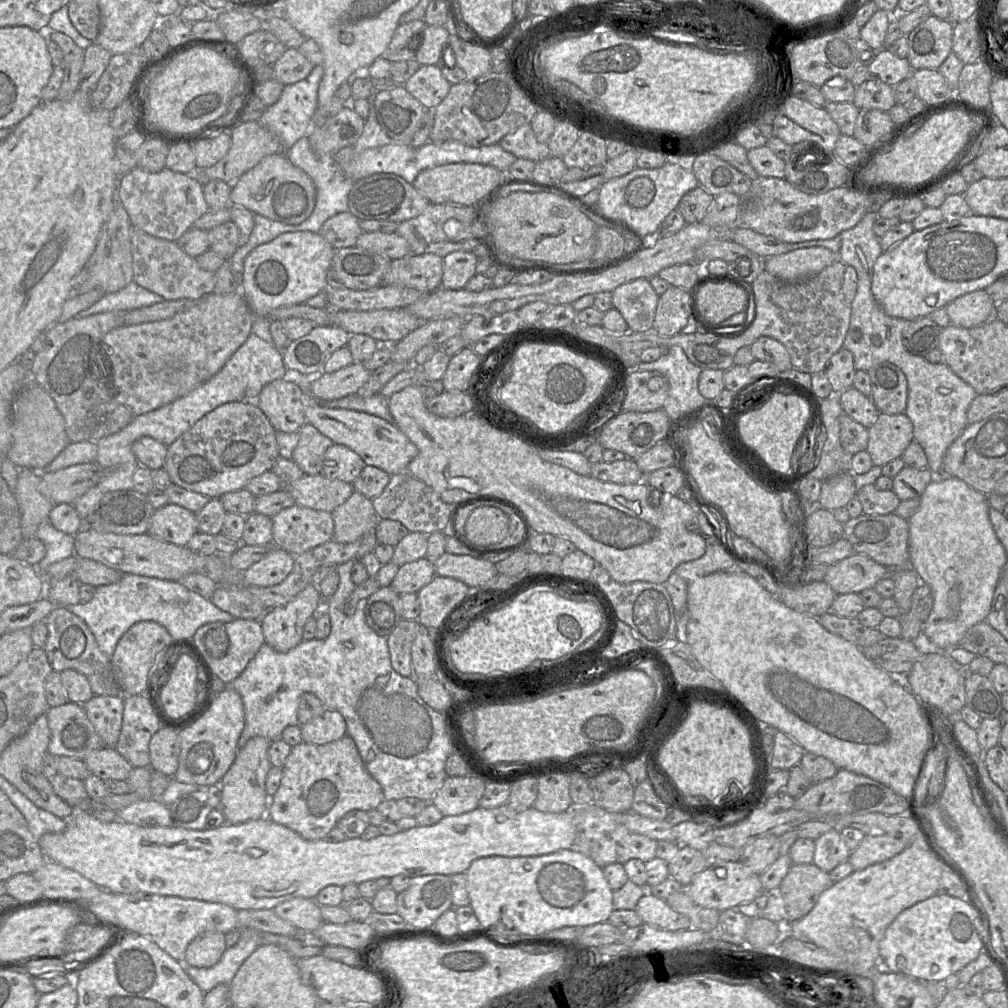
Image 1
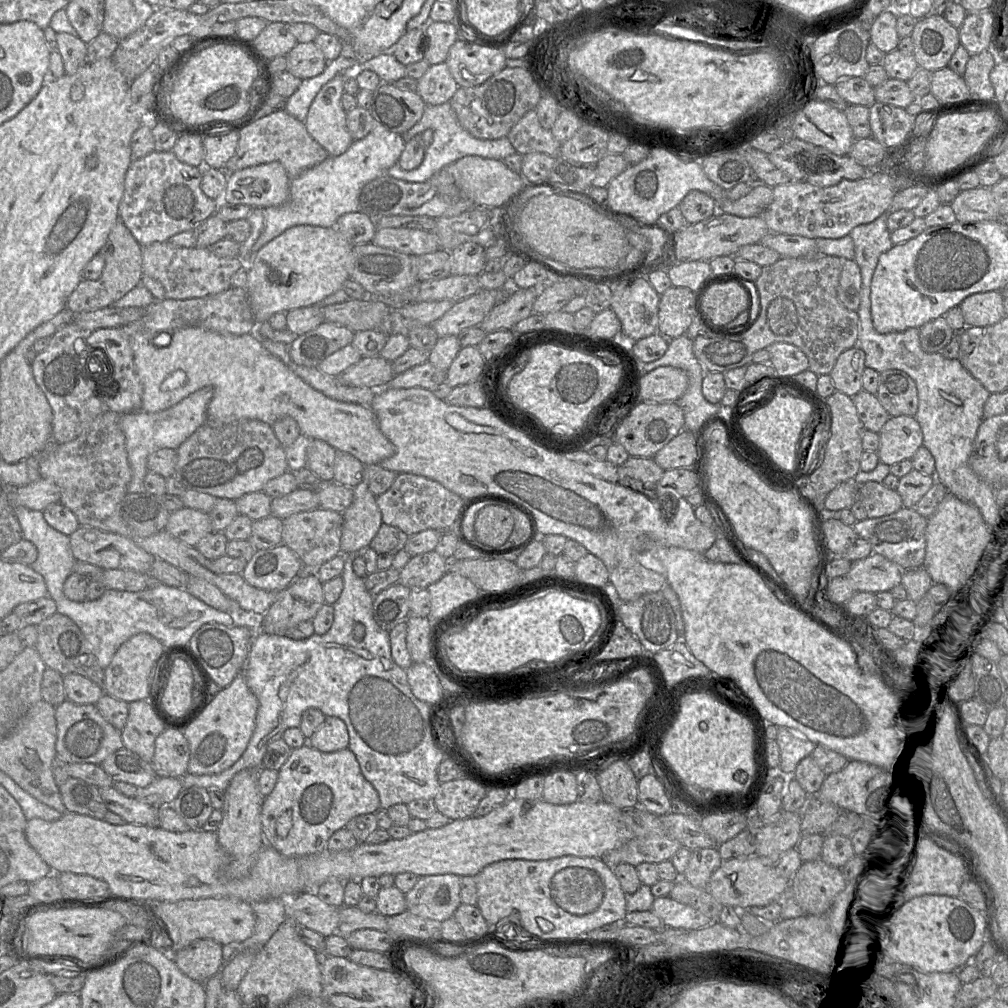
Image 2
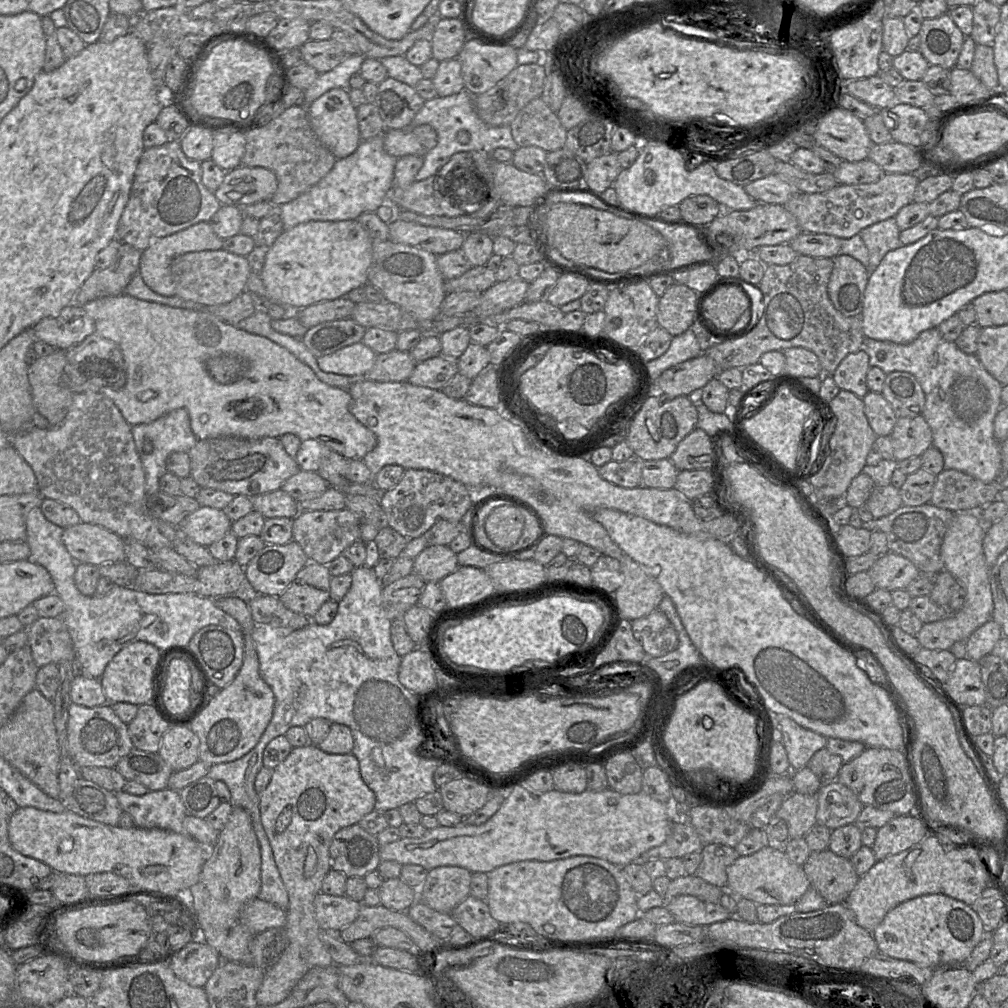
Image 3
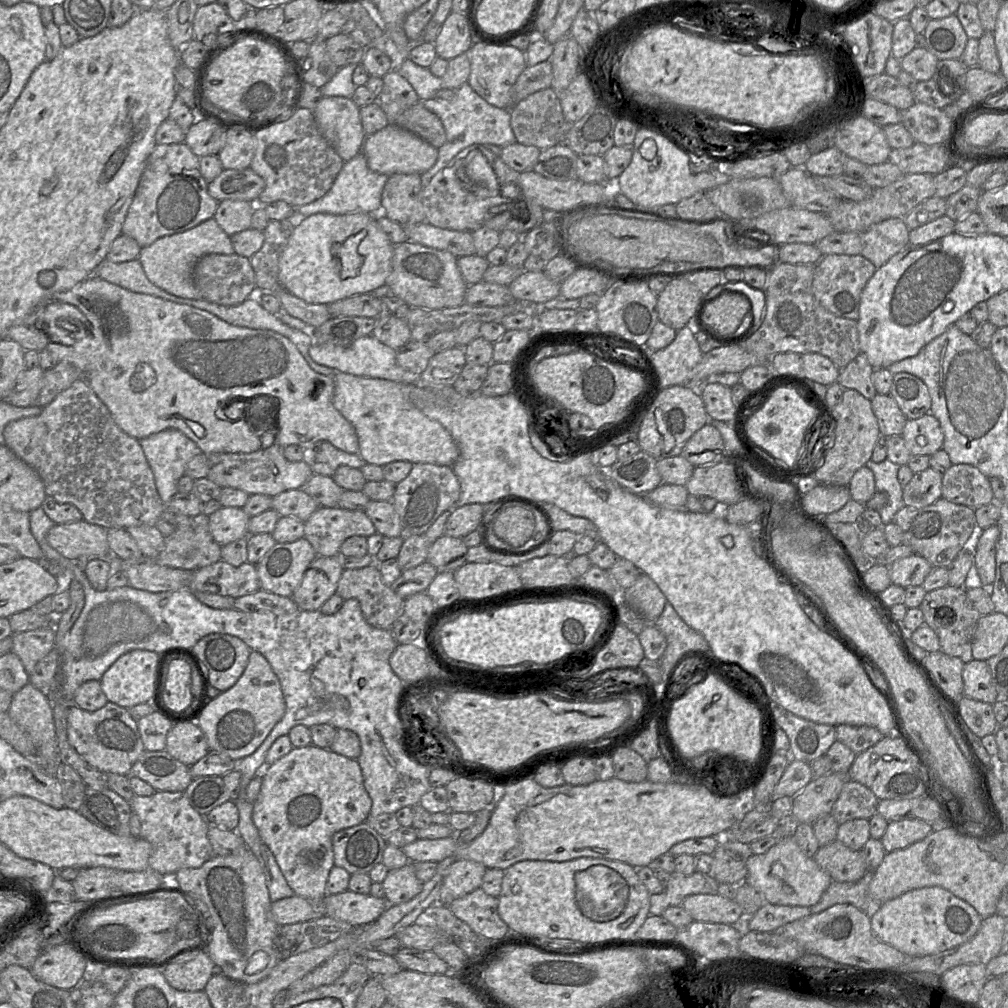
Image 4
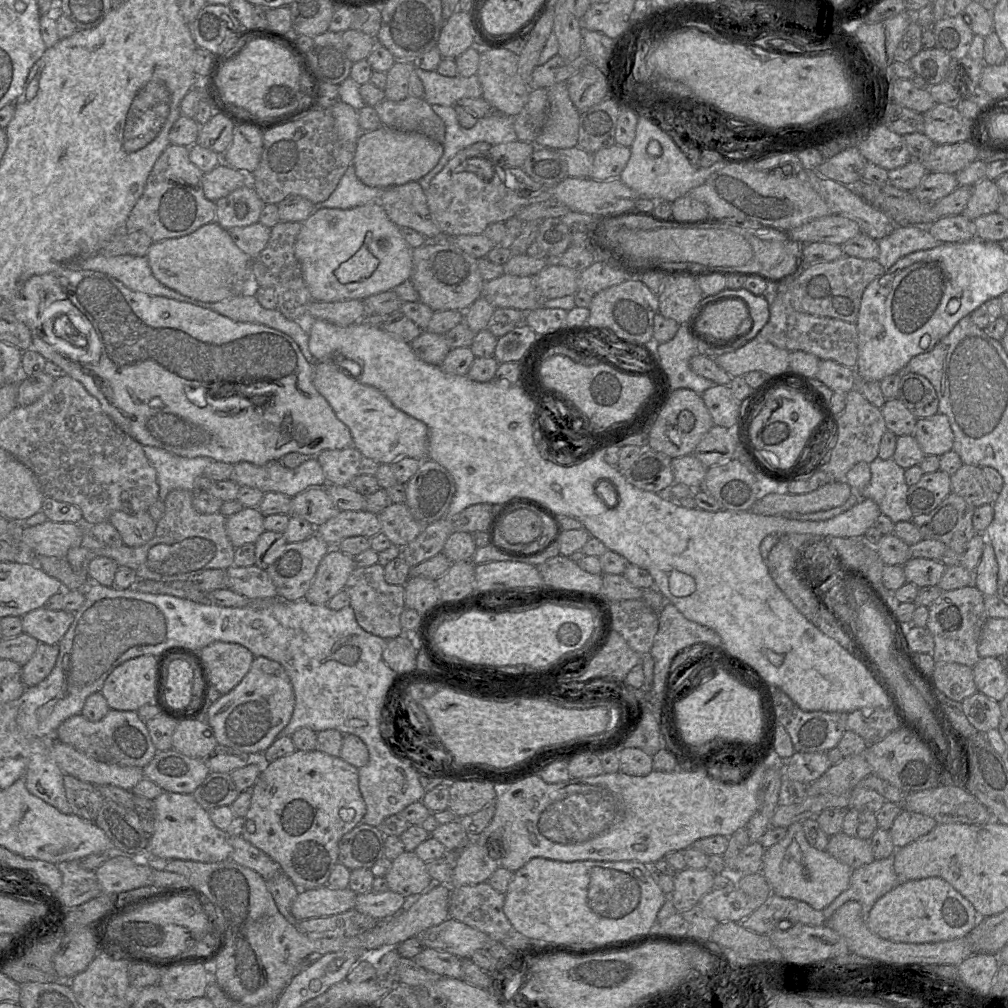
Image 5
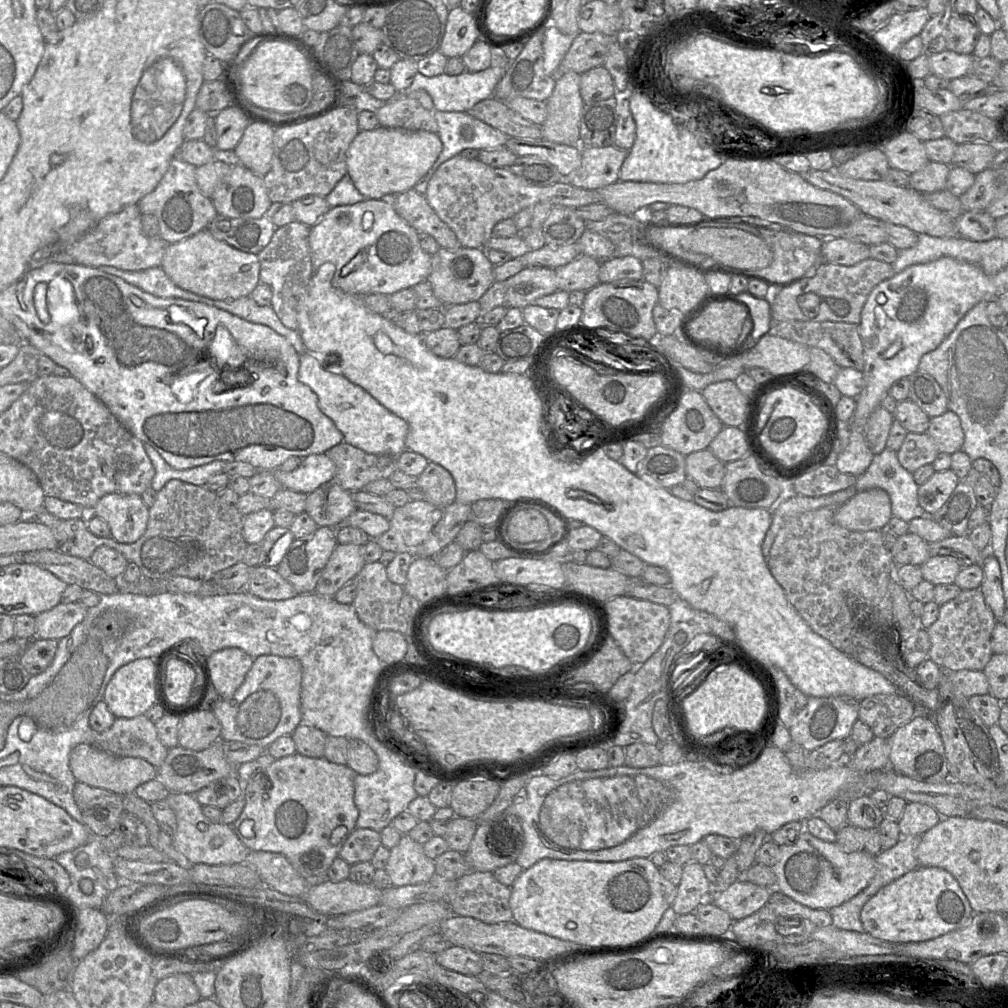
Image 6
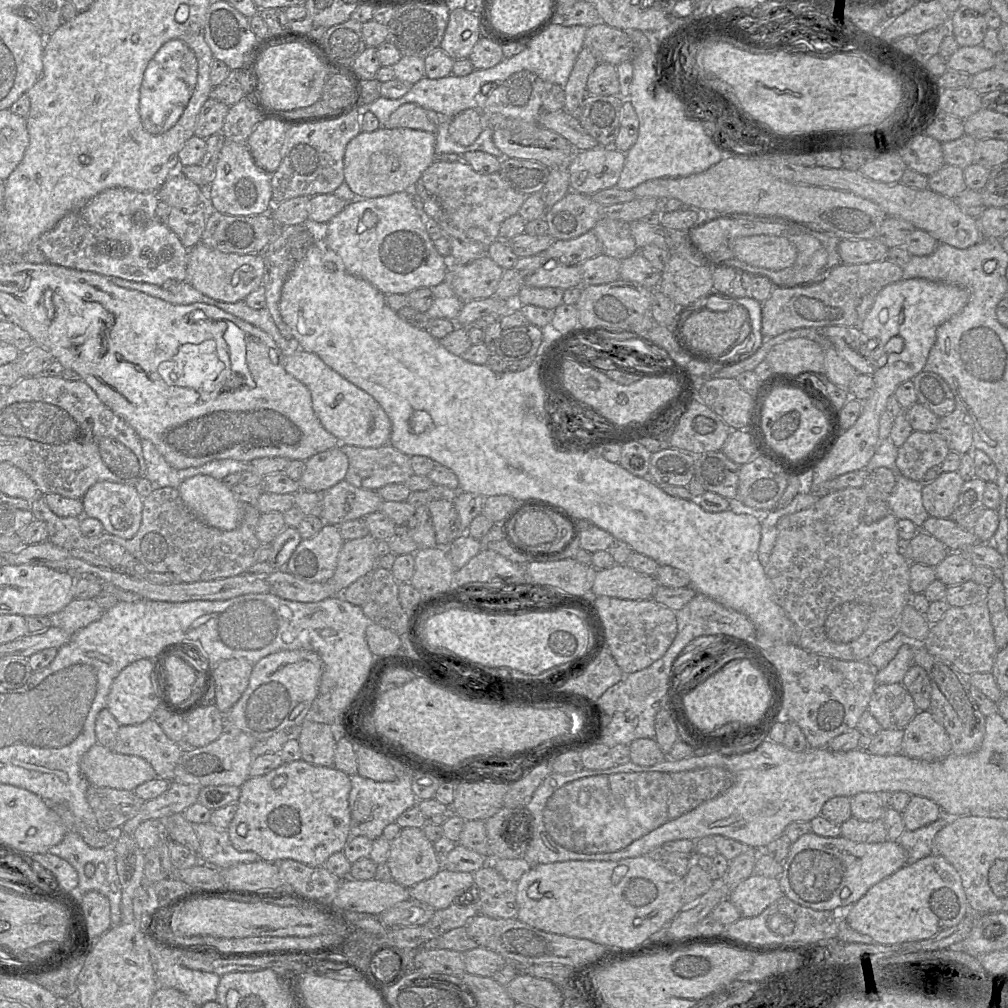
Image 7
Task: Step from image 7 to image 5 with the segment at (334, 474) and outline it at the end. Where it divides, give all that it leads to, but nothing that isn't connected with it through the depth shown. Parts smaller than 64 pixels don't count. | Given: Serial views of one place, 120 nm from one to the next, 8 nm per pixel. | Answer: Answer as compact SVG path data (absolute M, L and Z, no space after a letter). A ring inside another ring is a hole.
M308 457L300 466L287 468L273 460L263 465L238 462L233 466L231 480L240 486L250 486L267 492L294 497L312 486L327 484L322 466L316 457Z

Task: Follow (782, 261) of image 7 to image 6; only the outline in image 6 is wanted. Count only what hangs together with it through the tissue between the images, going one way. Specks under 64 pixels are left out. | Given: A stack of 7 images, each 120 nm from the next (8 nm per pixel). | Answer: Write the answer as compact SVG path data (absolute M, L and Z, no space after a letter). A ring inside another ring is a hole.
M703 227L694 229L688 236L685 237L685 249L689 249L696 253L707 255L714 259L716 265L741 268L745 270L756 270L767 267L772 262L772 251L768 245L761 239L752 234L740 229L733 228L717 228L717 227Z

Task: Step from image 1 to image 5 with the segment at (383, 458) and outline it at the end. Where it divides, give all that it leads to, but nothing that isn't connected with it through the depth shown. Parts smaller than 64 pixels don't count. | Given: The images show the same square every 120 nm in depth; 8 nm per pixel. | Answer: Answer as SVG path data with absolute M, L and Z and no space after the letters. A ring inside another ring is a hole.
M59 268L55 271L41 274L41 275L33 275L30 278L28 278L19 288L13 302L13 306L11 309L12 313L15 315L15 317L23 322L27 327L30 329L32 333L32 349L40 353L45 359L54 362L56 365L58 365L64 372L65 374L68 374L71 376L73 379L79 381L85 389L88 391L90 395L95 397L103 411L112 419L112 421L121 429L123 430L126 434L131 436L133 439L138 441L142 446L148 445L148 446L153 446L156 448L160 448L163 450L166 450L170 453L173 453L175 455L181 456L181 457L186 457L186 458L196 458L196 457L210 457L215 461L221 461L221 462L227 462L231 464L236 464L238 462L249 462L255 465L263 465L266 464L269 461L273 460L281 460L285 455L291 453L291 452L298 452L301 453L307 457L317 457L322 451L324 450L334 450L334 449L344 449L347 447L350 447L353 445L353 440L352 440L352 435L349 430L349 428L341 422L337 416L335 415L333 409L327 402L327 400L321 395L321 394L315 394L315 391L312 388L312 382L313 382L313 365L311 365L304 355L302 354L299 346L296 344L296 342L287 334L265 326L263 324L253 324L253 323L245 323L245 322L237 322L233 321L230 318L223 316L213 310L206 309L206 308L201 308L199 306L195 306L193 304L189 304L186 302L180 302L174 299L170 299L167 297L163 296L151 296L143 292L136 292L133 291L129 288L127 288L124 284L122 284L120 281L117 279L99 272L99 271L93 271L93 270L84 270L84 269L70 269L70 268ZM61 316L67 316L70 318L70 321L66 324L63 324L61 326L61 329L65 328L71 328L72 332L71 333L64 333L65 331L62 331L62 335L57 336L54 331L54 325L55 321L57 320L57 323L61 321L61 319L58 319ZM74 329L78 329L79 331L82 332L83 337L85 337L88 340L88 346L87 346L87 341L79 341L76 337L72 334Z

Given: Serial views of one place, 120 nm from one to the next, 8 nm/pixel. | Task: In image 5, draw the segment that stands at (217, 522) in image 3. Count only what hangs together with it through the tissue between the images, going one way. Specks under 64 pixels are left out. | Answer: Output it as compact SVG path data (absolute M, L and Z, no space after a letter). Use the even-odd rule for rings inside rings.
M244 507L226 519L226 531L232 545L237 548L246 543L255 543L265 531L265 516L257 507Z

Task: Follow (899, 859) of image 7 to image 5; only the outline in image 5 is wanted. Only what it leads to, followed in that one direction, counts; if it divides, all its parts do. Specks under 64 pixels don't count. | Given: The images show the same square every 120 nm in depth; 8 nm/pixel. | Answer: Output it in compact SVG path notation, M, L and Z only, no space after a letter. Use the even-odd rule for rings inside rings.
M794 822L781 841L765 850L761 872L773 894L794 898L816 910L823 910L848 888L853 870L827 851L812 847L805 837L802 822Z

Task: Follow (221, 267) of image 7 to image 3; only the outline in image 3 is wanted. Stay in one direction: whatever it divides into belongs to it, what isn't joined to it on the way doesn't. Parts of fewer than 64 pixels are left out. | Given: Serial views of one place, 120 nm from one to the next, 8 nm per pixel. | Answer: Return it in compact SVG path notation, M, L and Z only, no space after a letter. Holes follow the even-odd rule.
M209 221L196 223L166 237L158 238L151 243L148 248L142 251L139 273L146 285L157 294L167 297L175 296L175 284L170 271L171 261L176 256L187 252L222 249L223 240L215 234Z

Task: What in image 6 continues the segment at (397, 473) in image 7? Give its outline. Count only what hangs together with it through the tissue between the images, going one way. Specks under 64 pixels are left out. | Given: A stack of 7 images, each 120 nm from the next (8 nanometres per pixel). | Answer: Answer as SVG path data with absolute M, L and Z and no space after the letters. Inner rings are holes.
M342 442L325 452L336 465L335 481L349 491L360 491L370 482L389 479L397 470L397 457L369 454Z

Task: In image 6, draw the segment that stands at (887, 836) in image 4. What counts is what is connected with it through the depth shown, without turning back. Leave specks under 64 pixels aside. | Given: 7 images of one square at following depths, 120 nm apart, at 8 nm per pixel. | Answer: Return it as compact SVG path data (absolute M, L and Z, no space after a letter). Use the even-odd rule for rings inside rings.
M908 802L898 820L901 836L923 835L942 818L942 815L927 804Z

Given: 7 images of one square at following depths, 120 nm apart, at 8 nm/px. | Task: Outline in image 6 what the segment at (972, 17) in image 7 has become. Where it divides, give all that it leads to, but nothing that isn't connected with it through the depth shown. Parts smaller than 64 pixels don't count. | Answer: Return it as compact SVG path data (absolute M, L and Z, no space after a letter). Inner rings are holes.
M953 14L950 17L941 35L946 41L947 50L972 54L981 32L975 23L959 15L961 14Z

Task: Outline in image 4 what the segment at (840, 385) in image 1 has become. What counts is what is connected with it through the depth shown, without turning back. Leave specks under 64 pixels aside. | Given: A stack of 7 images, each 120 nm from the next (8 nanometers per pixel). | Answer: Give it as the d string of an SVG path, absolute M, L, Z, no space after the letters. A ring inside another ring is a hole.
M859 353L844 368L840 369L838 383L844 389L854 389L865 398L872 400L877 391L872 382L875 369L863 353Z

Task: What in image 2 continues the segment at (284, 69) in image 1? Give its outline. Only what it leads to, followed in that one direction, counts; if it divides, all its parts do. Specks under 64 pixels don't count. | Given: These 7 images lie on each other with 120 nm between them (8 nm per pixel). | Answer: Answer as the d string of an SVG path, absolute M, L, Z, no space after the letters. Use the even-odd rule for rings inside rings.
M313 41L297 43L285 56L287 71L302 80L321 74L330 62Z

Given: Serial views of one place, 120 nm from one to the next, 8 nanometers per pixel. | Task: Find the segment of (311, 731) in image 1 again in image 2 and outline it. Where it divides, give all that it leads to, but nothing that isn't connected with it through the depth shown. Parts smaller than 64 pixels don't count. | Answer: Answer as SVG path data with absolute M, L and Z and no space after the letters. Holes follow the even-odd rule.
M327 716L321 726L307 739L307 743L322 752L335 752L348 748L347 726L339 717Z

